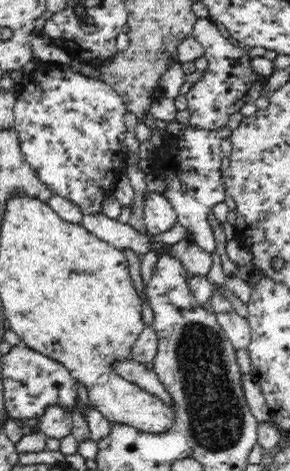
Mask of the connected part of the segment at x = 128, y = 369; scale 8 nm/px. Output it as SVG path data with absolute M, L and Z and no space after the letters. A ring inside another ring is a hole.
M132 359L116 360L116 362L112 362L112 368L124 380L137 384L140 388L151 392L170 406L170 393L166 391L166 387L162 385L153 369L149 370L145 364L138 363Z

